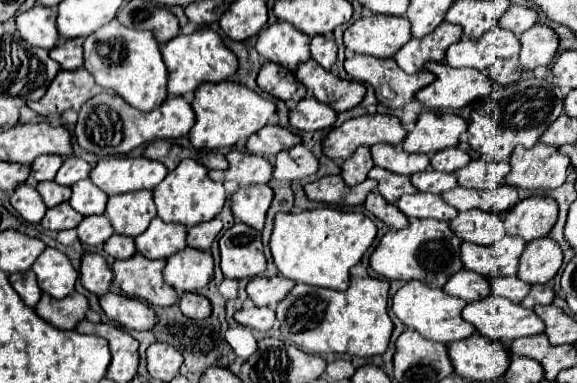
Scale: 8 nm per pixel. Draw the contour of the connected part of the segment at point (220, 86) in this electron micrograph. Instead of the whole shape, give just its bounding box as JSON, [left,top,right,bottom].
[189,82,275,148]

